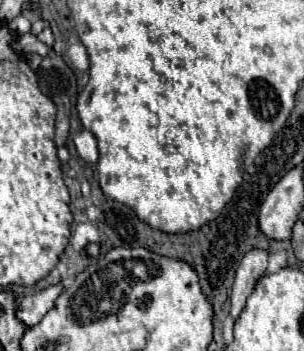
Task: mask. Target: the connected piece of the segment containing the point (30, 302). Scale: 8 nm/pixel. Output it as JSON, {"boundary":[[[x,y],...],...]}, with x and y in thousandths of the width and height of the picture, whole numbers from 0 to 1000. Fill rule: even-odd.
{"boundary":[[[171,809],[171,815],[151,815],[138,821],[132,832],[118,838],[99,838],[99,843],[79,843],[66,855],[66,877],[53,889],[53,900],[86,923],[86,929],[118,929],[138,900],[151,900],[151,889],[164,877],[178,877],[178,860],[184,849],[197,843],[197,832],[211,826],[204,809]]]}

